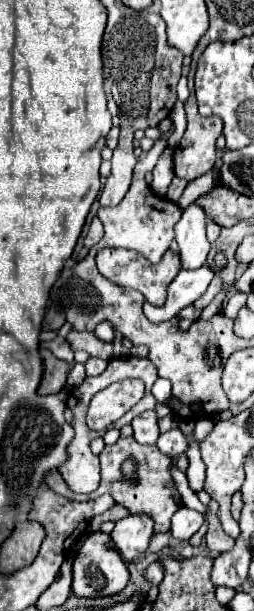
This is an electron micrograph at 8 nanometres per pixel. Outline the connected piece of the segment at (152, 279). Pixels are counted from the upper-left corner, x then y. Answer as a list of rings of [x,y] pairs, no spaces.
[[[104,248],[98,252],[96,256],[98,262],[98,270],[100,274],[104,274],[108,280],[120,284],[120,286],[128,286],[128,288],[136,288],[144,294],[146,302],[150,302],[152,306],[162,306],[166,300],[166,290],[168,284],[176,278],[176,272],[180,272],[182,264],[180,264],[180,256],[174,254],[172,250],[168,250],[162,258],[162,262],[158,264],[150,264],[148,260],[144,260],[144,256],[132,252],[132,250],[112,250],[112,248]]]

